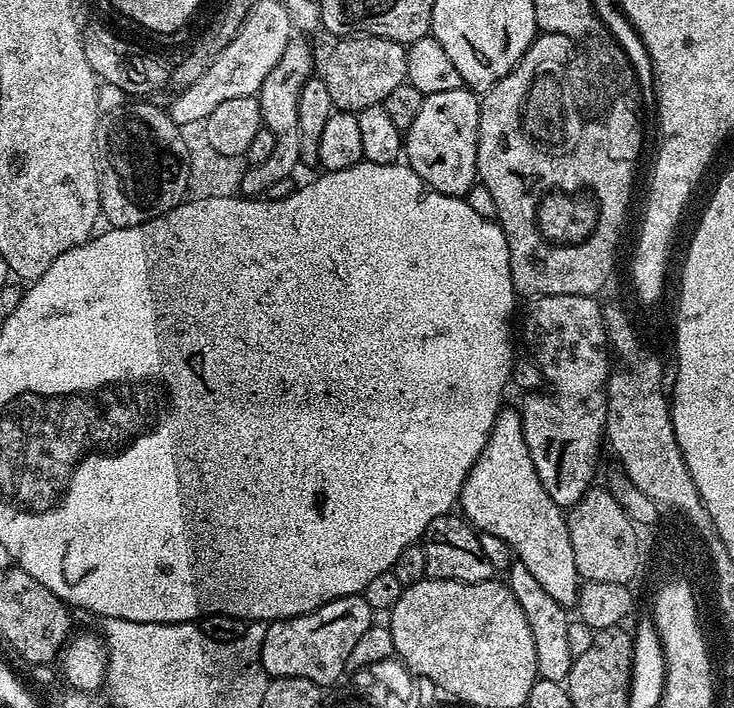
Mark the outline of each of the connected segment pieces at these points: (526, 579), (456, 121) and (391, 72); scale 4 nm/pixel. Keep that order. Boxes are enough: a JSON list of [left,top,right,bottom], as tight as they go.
[[506,562,574,682],[402,87,480,198],[322,34,408,114]]

